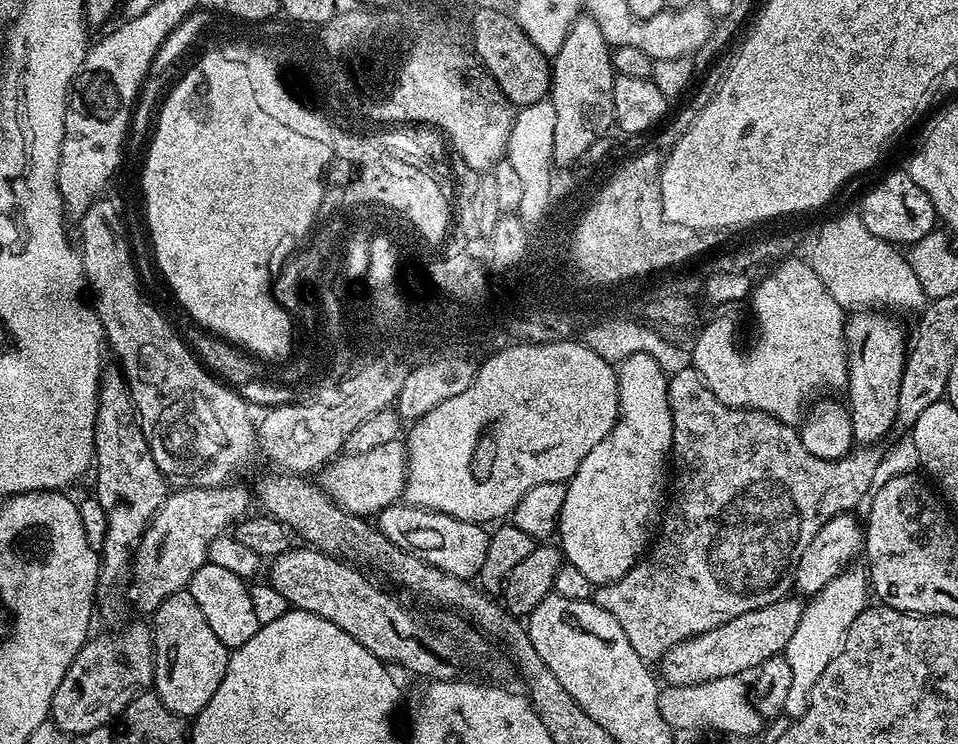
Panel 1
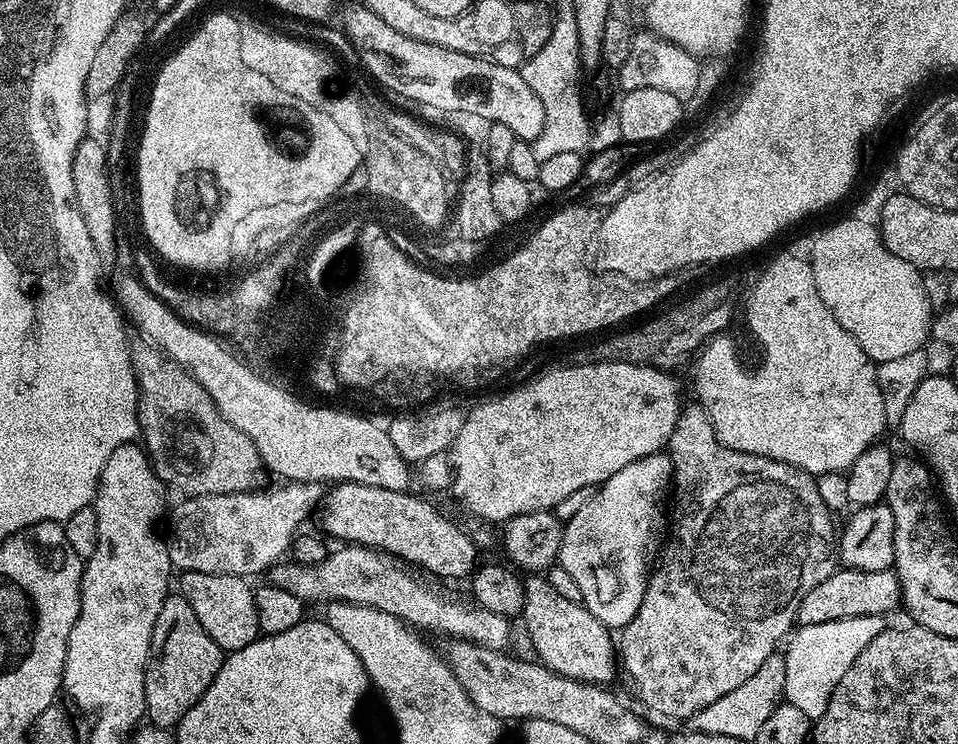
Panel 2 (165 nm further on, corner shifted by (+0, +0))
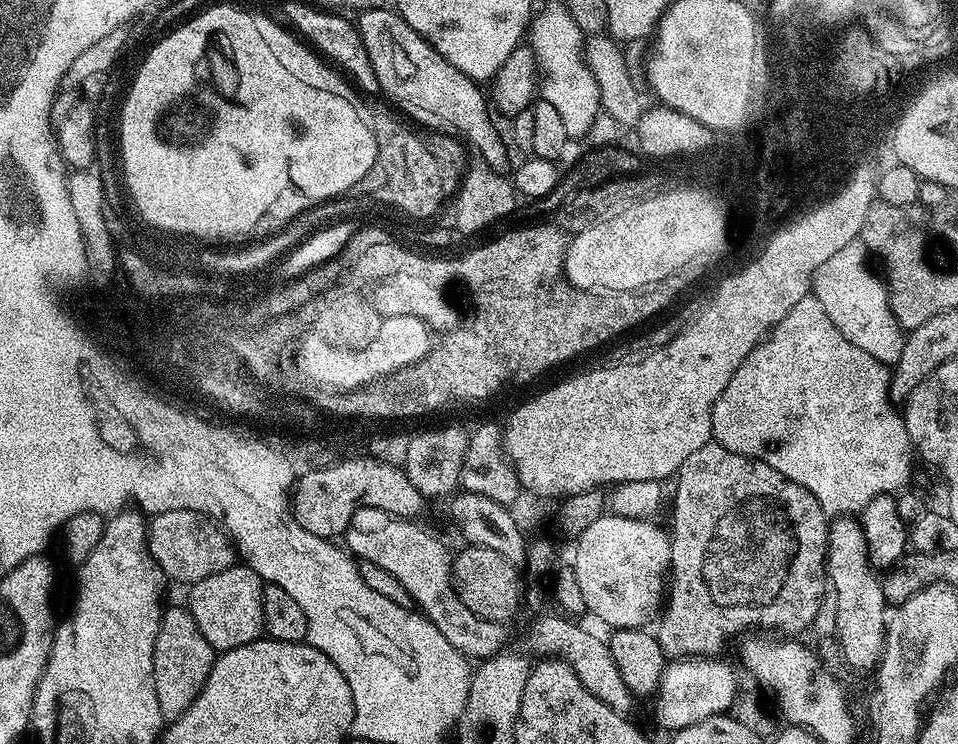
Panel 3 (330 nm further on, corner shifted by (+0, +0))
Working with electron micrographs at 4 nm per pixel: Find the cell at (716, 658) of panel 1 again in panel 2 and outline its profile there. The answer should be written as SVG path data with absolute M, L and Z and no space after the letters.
M841 567L826 578L810 594L806 594L800 600L796 624L813 628L815 624L822 622L834 622L842 618L854 618L855 616L883 616L887 617L888 612L901 607L900 583L895 571L889 570L858 570L857 568Z

